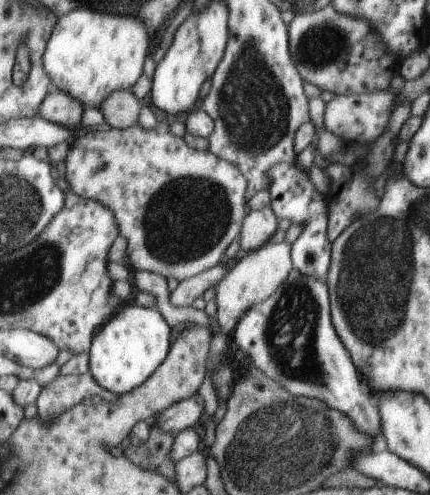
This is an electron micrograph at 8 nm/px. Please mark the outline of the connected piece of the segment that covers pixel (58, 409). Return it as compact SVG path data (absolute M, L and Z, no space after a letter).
M90 372L77 376L58 374L52 382L42 387L36 401L36 416L41 420L51 420L84 398L92 398L94 395L109 402L116 401L118 397L108 389L101 388Z

